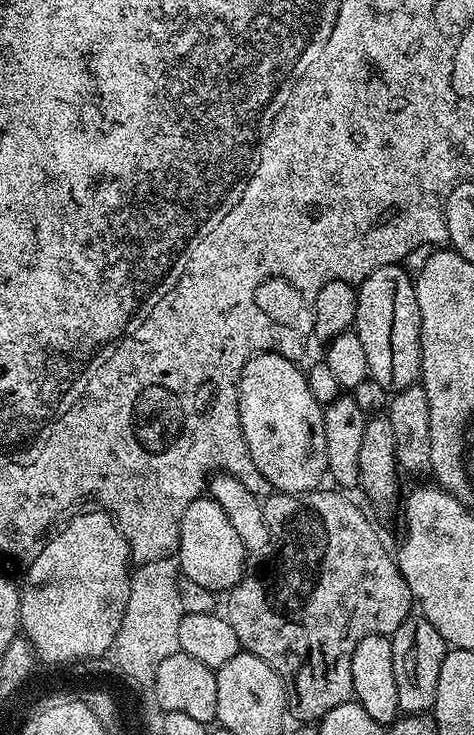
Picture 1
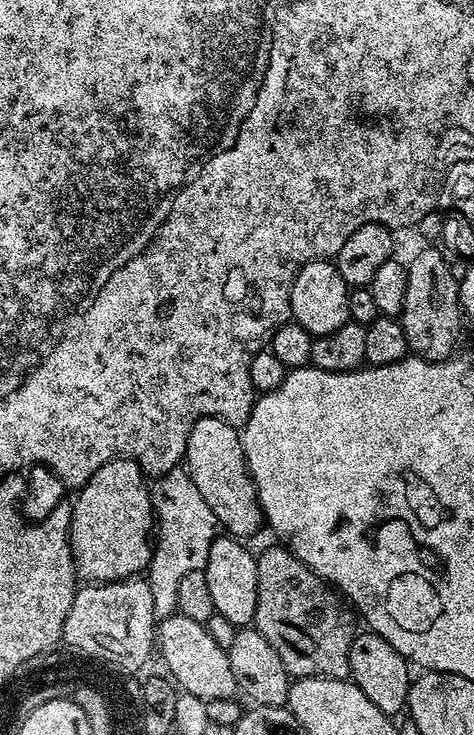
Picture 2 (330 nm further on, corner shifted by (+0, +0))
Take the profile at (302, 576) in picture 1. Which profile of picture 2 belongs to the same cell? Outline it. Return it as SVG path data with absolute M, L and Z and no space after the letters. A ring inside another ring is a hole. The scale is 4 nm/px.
M283 546L268 548L264 553L259 553L256 556L256 569L258 598L254 626L262 634L262 638L266 638L270 646L274 646L274 651L278 653L278 658L282 658L282 666L286 666L289 677L323 676L325 680L349 679L350 646L358 628L352 625L353 613L339 591L318 574L314 574L310 566L306 566Z

